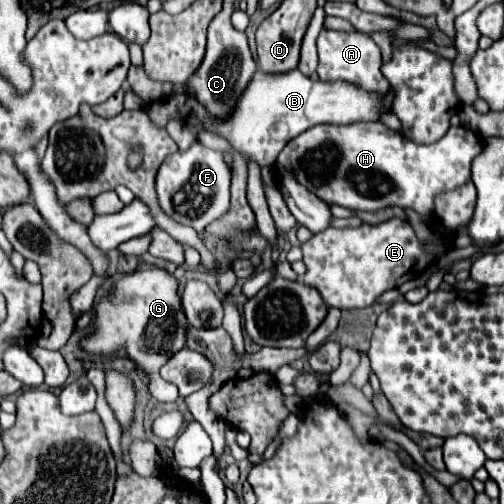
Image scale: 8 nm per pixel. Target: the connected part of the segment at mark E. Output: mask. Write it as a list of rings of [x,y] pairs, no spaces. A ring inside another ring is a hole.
[[[398,218],[380,226],[362,224],[360,228],[324,230],[304,242],[302,252],[308,268],[302,280],[318,288],[324,302],[338,310],[366,308],[382,292],[398,288],[410,278],[418,278],[432,264],[432,256],[424,254],[412,226]]]

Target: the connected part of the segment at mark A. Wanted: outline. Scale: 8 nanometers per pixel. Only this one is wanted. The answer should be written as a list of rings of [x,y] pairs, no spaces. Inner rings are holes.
[[[322,30],[318,36],[318,76],[322,80],[348,80],[356,86],[362,86],[364,90],[378,90],[382,94],[388,92],[388,82],[382,78],[380,66],[382,56],[376,42],[360,32],[334,32],[334,30]]]

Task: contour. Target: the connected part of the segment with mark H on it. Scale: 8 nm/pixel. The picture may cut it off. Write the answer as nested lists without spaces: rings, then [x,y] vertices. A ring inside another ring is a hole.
[[[382,122],[354,126],[318,124],[286,144],[278,156],[278,166],[284,166],[286,152],[288,170],[294,178],[328,204],[364,212],[398,206],[428,218],[434,214],[440,194],[470,182],[472,160],[482,148],[482,136],[464,126],[452,126],[432,144],[418,144],[402,138],[400,132],[390,130]]]

